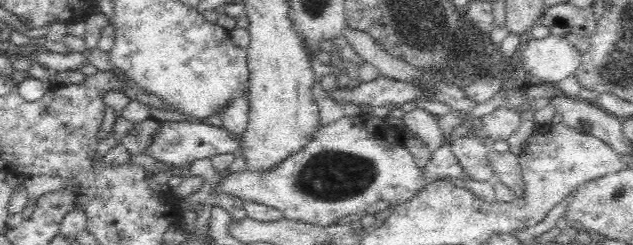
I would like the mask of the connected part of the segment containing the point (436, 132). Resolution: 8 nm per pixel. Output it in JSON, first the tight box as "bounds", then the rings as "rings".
{"bounds":[403,107,444,151],"rings":[[[416,107],[406,112],[403,116],[405,129],[413,137],[418,137],[418,139],[422,139],[422,141],[428,144],[430,151],[444,144],[443,132],[439,129],[435,116],[430,112]]]}

